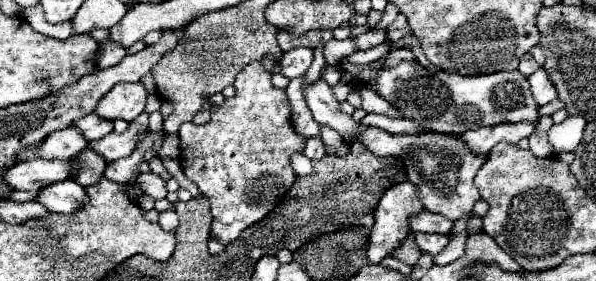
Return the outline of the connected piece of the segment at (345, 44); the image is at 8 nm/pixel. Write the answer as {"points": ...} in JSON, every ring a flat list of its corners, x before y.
{"points":[[349,36,349,38,345,38,345,40,331,40,331,42,327,42,327,44,325,44,325,50,323,50,325,62,337,66,343,56,351,56,351,54,357,50,355,40,357,40,357,38]]}

